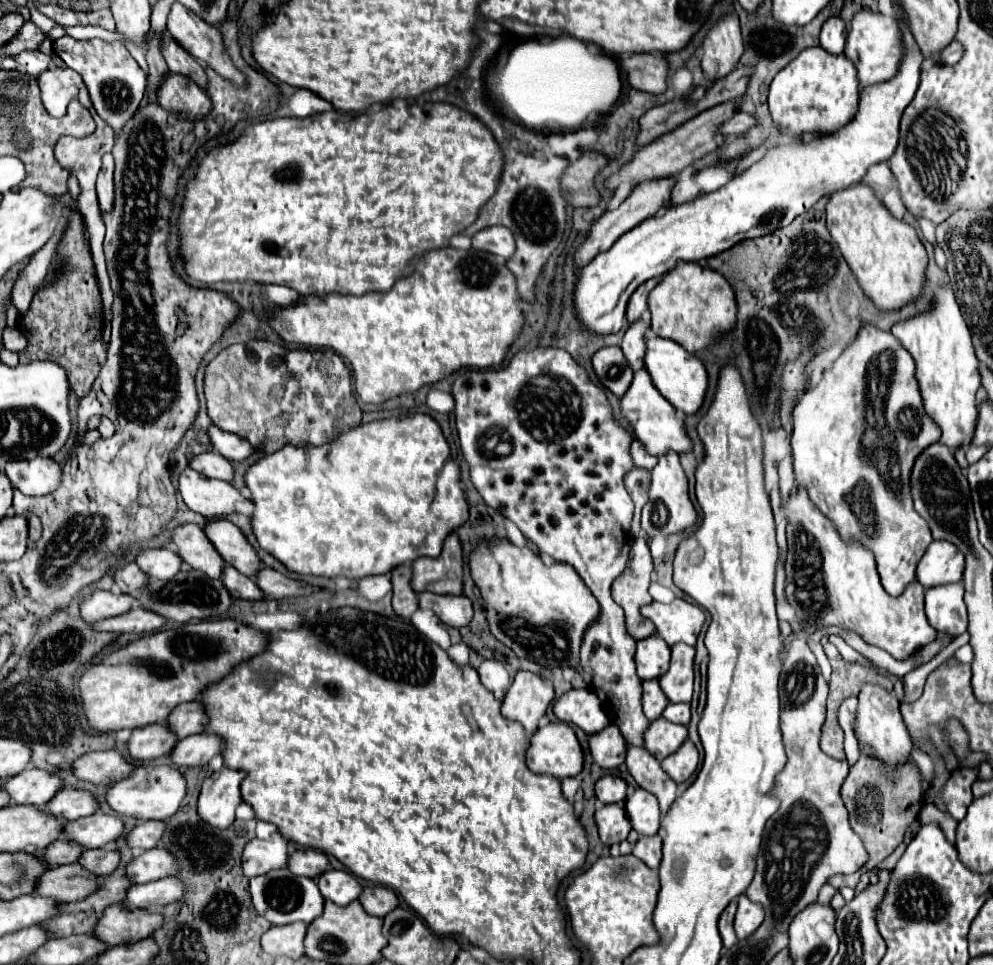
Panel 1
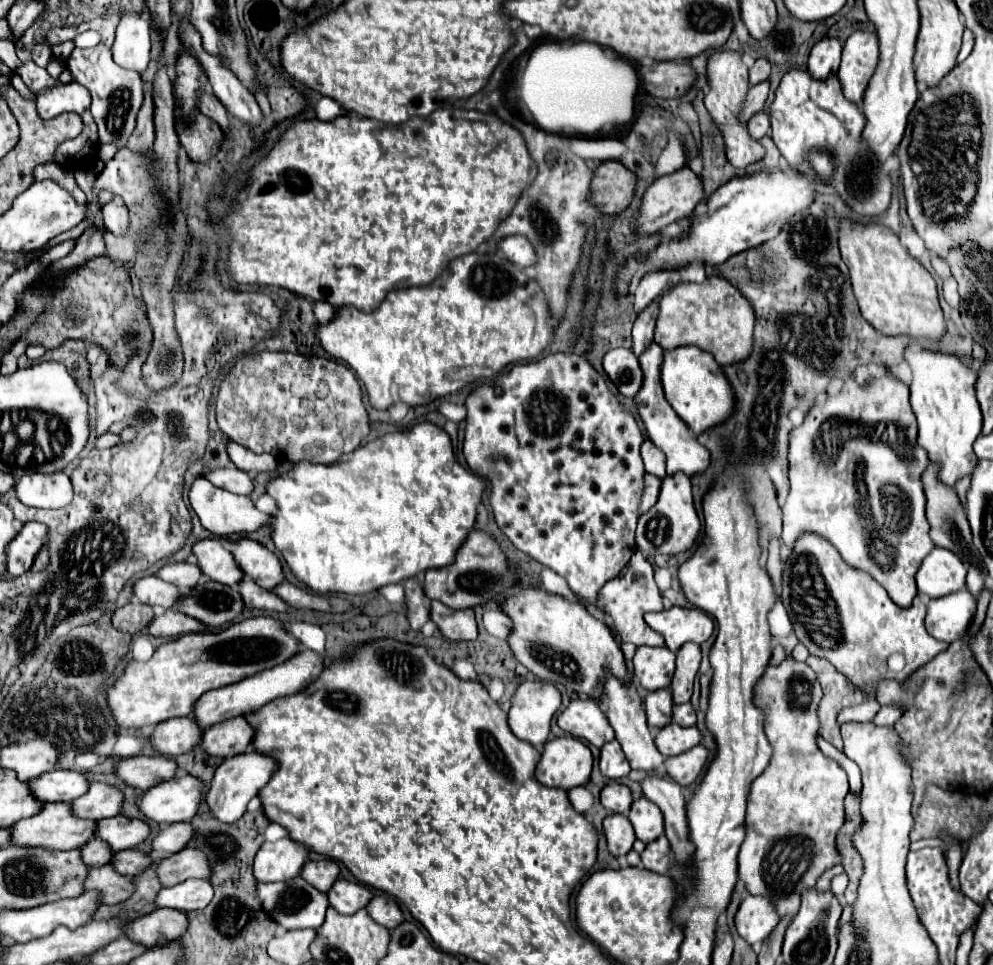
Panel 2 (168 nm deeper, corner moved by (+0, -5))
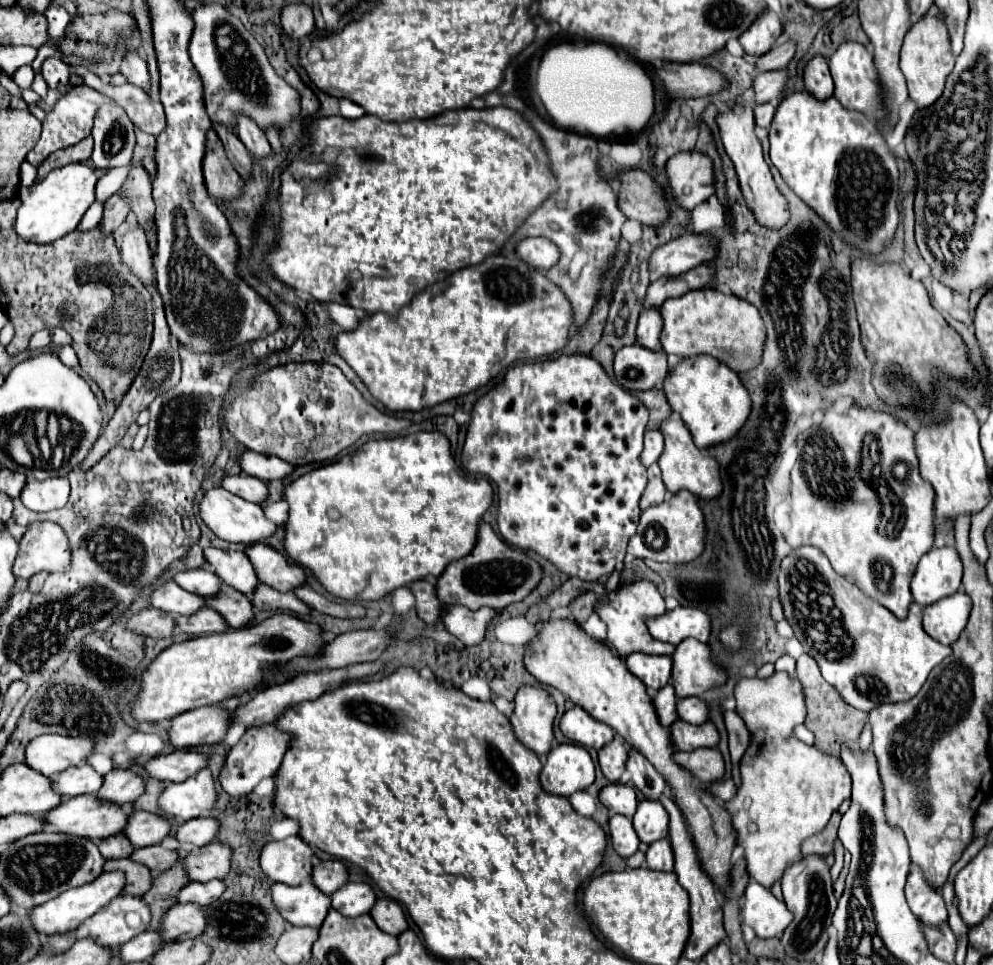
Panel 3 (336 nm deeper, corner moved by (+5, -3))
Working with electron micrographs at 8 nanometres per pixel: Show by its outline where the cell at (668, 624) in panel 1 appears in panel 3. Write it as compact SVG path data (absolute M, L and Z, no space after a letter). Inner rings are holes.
M677 607L647 623L649 623L649 633L655 639L673 645L679 645L687 637L695 637L707 643L711 635L711 617L693 607Z

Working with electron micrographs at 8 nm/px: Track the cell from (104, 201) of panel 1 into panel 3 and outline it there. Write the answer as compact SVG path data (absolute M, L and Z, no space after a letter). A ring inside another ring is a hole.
M135 227L133 233L125 237L121 247L121 261L145 287L153 285L153 255L147 237L139 227Z

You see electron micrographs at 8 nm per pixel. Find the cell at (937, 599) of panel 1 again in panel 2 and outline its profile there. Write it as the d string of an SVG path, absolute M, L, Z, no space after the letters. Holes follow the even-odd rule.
M966 589L940 599L930 599L926 629L938 641L952 643L964 637L974 613L976 599L972 599L972 595L968 595Z

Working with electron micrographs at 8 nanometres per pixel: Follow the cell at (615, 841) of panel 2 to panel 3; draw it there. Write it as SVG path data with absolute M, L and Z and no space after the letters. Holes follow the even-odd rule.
M613 815L611 821L609 821L609 829L611 829L613 849L625 859L631 857L641 843L635 829L633 829L631 819L625 817L625 815Z

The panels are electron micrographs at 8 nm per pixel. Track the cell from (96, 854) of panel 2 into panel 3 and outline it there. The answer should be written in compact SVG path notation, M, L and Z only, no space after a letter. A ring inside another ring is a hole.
M123 833L111 835L111 837L107 837L107 839L101 839L101 841L99 841L99 849L101 849L103 857L107 857L107 859L129 857L129 855L135 851L135 847L129 843L129 839L127 839Z

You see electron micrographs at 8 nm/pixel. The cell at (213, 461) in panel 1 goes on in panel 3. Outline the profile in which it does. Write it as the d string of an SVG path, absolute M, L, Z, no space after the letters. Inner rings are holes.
M235 475L235 477L225 477L223 479L223 489L235 493L237 497L251 501L251 503L263 503L269 497L265 481L259 481L251 475Z

